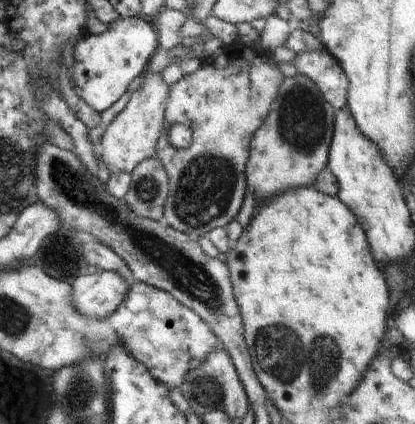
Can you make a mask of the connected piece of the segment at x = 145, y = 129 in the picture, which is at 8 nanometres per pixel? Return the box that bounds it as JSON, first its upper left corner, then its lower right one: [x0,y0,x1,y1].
[97,69,169,175]

